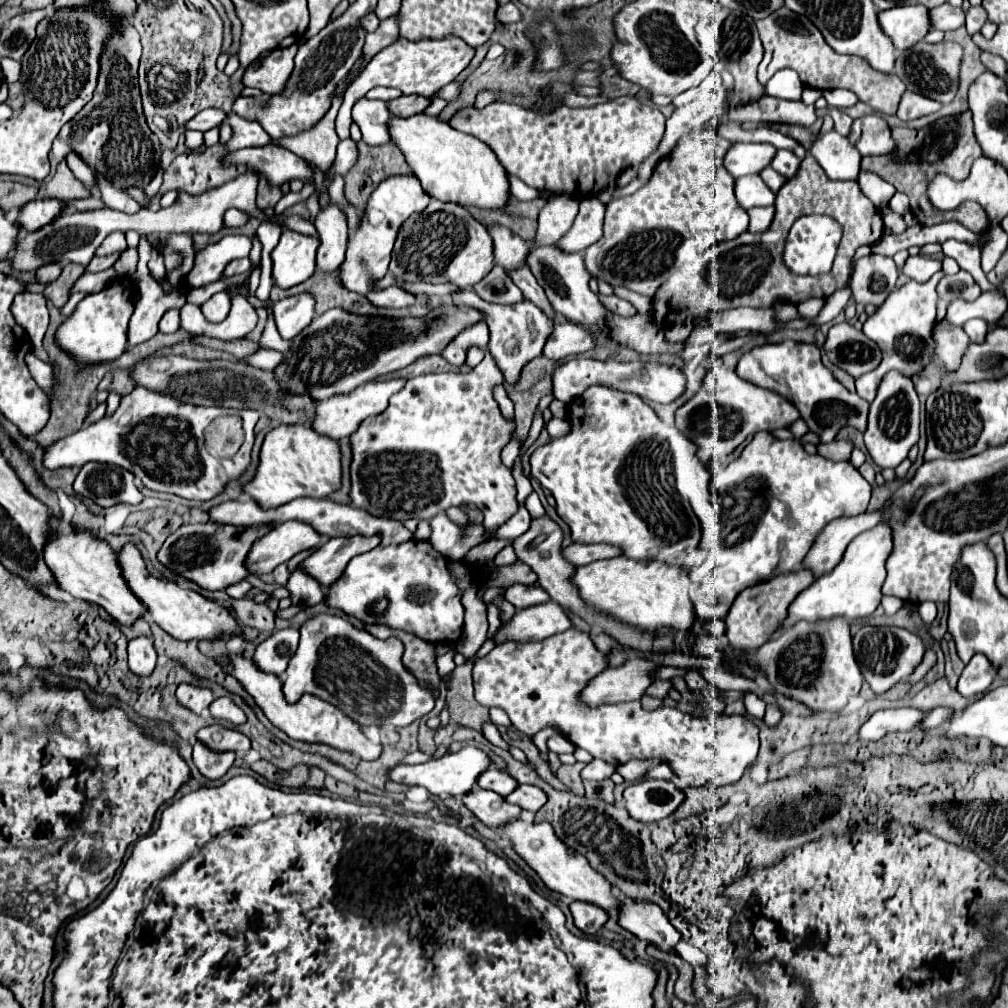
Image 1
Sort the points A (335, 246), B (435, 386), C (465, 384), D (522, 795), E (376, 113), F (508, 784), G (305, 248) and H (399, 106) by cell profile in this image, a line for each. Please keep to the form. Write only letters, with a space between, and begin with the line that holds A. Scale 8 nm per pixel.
A
B C
D
E
F
G
H

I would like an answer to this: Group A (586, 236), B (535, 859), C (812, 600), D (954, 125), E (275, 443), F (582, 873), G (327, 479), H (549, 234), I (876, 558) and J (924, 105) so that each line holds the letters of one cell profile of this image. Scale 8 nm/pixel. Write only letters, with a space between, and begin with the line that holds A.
A
B F
C I
D
E G
H
J

